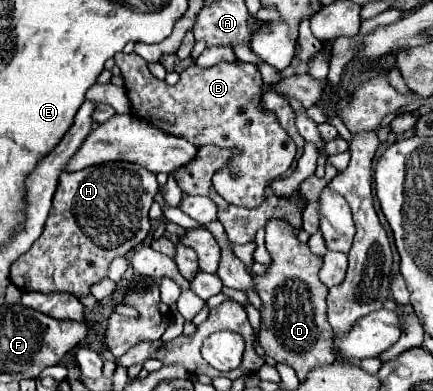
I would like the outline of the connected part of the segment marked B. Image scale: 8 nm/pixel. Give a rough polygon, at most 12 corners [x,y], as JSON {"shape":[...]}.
{"shape":[[116,53],[132,115],[232,149],[214,173],[256,209],[296,155],[260,109],[252,63],[188,67],[176,85]]}

